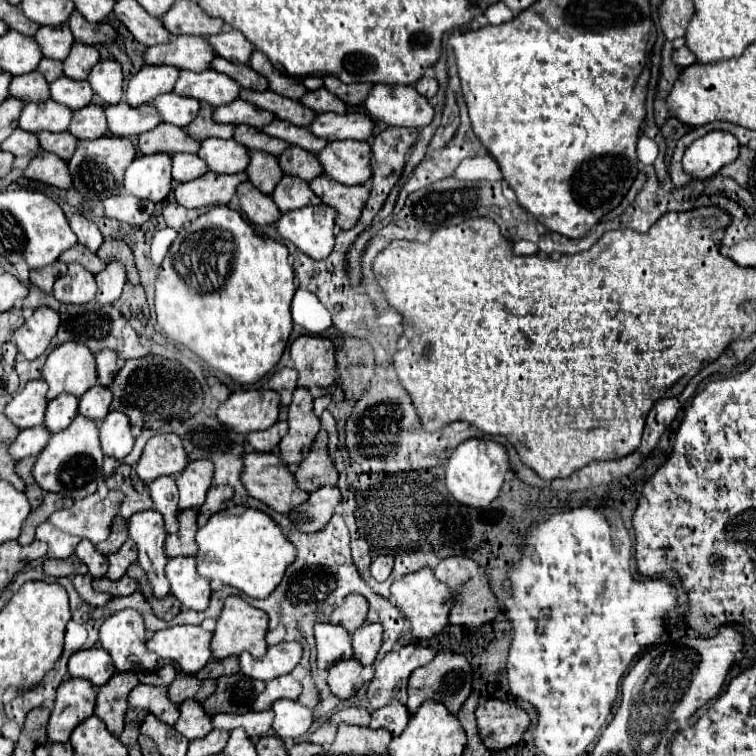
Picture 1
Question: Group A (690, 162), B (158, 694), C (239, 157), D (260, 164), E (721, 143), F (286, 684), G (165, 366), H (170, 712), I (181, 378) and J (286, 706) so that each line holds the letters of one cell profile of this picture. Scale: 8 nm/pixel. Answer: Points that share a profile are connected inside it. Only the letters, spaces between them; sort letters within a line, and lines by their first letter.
A E
B H
C
D
F
G I
J

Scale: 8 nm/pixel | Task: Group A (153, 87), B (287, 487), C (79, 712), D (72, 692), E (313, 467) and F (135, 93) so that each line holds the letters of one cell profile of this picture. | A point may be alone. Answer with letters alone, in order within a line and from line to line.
A F
B
C D
E

